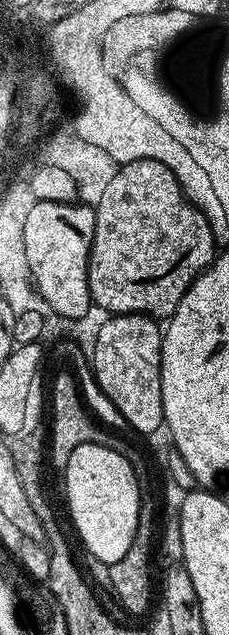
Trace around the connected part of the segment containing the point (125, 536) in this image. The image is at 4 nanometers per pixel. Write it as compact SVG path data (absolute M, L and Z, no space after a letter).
M83 443L71 451L71 459L67 459L67 467L63 471L65 477L65 497L69 500L69 517L85 544L85 549L97 561L102 561L105 567L113 565L123 555L127 555L127 547L137 534L137 525L141 521L141 498L143 496L142 482L137 479L133 462L128 461L119 451L106 445Z

